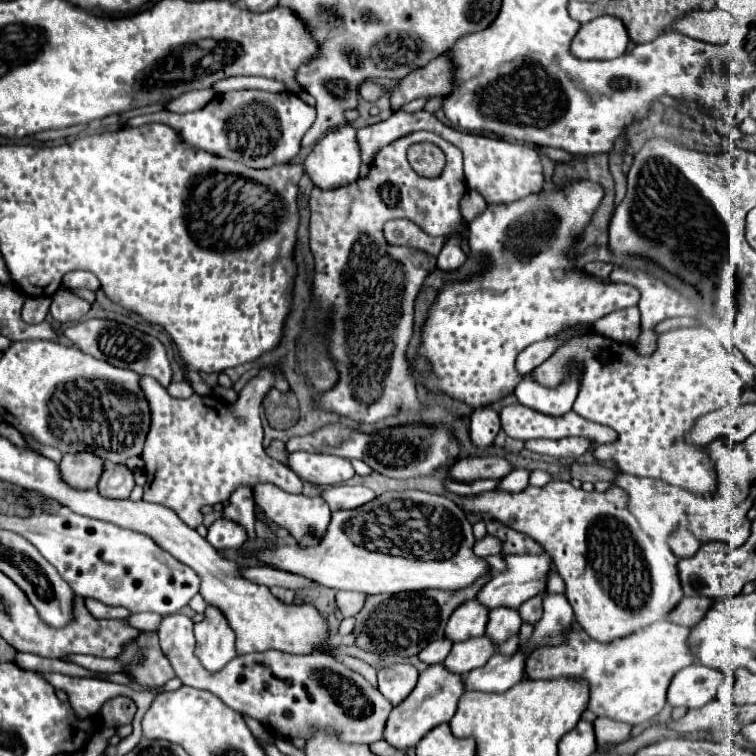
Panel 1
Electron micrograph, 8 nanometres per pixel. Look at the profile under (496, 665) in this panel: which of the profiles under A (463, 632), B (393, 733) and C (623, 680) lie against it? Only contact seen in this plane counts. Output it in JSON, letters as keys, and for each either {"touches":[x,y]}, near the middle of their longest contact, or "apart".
{"A":"apart","B":{"touches":[462,683]},"C":{"touches":[524,661]}}

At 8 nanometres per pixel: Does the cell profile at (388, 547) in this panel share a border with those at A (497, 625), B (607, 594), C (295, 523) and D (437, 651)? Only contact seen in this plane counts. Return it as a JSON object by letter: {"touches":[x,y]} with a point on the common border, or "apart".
{"A":"apart","B":{"touches":[457,504]},"C":{"touches":[320,541]},"D":"apart"}

